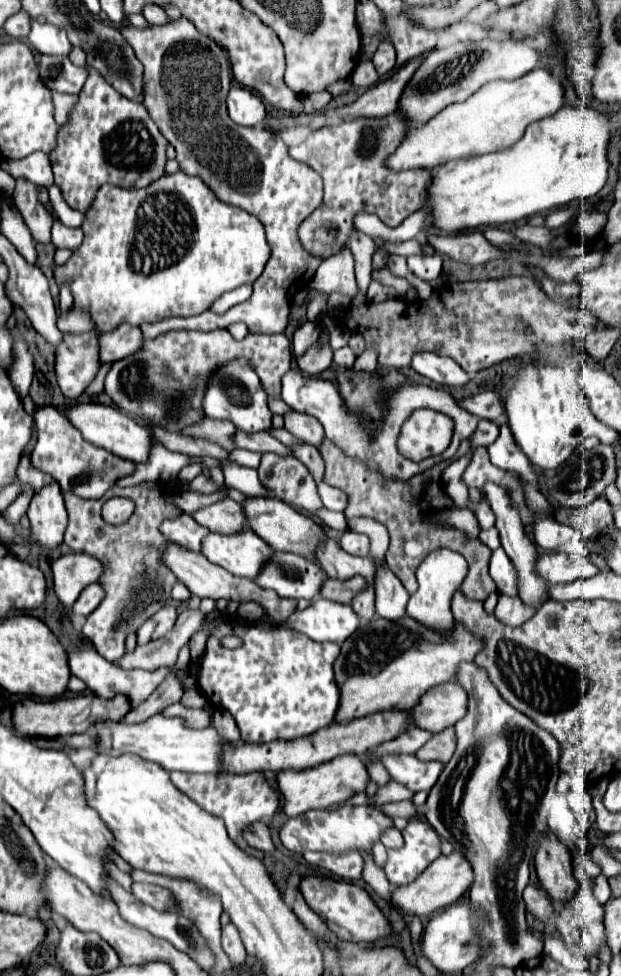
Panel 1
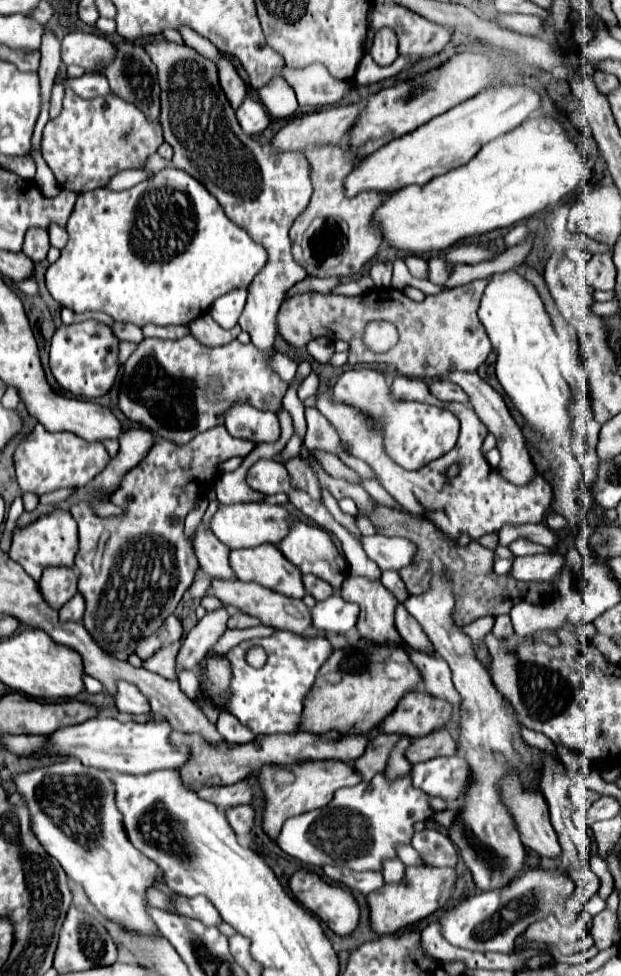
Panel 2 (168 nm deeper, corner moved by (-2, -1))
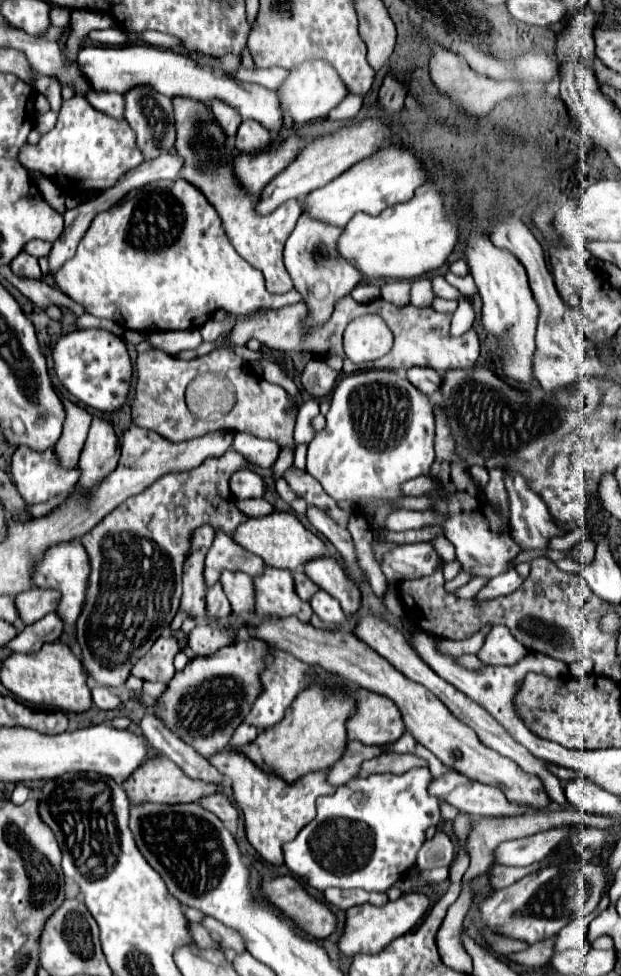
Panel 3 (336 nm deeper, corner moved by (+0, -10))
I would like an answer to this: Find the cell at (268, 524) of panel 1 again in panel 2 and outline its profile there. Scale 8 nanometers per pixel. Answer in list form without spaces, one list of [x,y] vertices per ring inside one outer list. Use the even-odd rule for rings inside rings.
[[[289,518],[289,534],[277,544],[277,548],[281,550],[281,554],[285,558],[289,558],[303,574],[315,574],[321,580],[329,582],[335,590],[341,586],[341,580],[347,574],[347,562],[341,556],[341,552],[337,550],[337,546],[333,544],[331,536],[317,526],[309,526],[297,518]]]

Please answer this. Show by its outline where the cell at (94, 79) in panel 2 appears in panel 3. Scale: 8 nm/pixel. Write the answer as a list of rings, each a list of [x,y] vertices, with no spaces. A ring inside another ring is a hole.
[[[93,91],[89,97],[87,97],[87,101],[97,109],[97,111],[101,111],[101,113],[105,113],[105,115],[109,115],[109,117],[113,117],[113,119],[125,119],[123,117],[123,105],[125,105],[125,101],[123,101],[123,95],[119,95],[119,93],[97,93],[97,91]]]

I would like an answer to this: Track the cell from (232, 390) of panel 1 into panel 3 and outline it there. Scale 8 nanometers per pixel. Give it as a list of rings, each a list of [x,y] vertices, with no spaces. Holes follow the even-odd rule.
[[[235,433],[233,449],[237,453],[241,453],[251,465],[257,465],[263,469],[273,467],[273,463],[279,457],[279,447],[275,447],[267,439],[259,439],[259,437],[253,437],[249,433]]]

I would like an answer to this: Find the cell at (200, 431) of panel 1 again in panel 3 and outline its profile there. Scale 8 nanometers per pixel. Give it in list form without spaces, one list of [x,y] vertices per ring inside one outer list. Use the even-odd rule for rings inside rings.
[[[229,449],[223,457],[209,457],[199,467],[183,473],[167,473],[143,493],[129,497],[115,507],[85,539],[83,547],[91,559],[91,577],[87,589],[85,609],[75,625],[77,643],[81,645],[83,665],[89,675],[103,687],[123,687],[131,675],[131,667],[141,659],[157,641],[157,637],[173,621],[181,603],[181,569],[191,549],[193,531],[201,525],[211,525],[215,531],[223,531],[229,537],[249,517],[237,507],[237,501],[229,491],[229,477],[237,469],[243,469],[247,461],[237,451]]]

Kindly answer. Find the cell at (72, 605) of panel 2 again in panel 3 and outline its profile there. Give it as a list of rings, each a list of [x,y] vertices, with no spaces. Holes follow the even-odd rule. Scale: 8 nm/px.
[[[49,613],[47,617],[27,625],[15,639],[7,643],[7,647],[13,653],[37,653],[43,643],[57,641],[61,631],[63,631],[63,621],[55,613]]]

